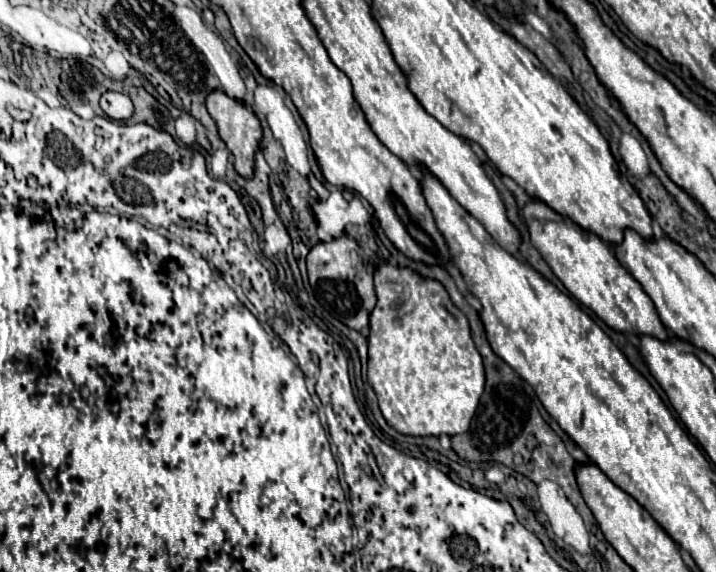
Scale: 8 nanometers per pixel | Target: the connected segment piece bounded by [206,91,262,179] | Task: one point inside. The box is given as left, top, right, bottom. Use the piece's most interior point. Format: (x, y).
(239, 128)

